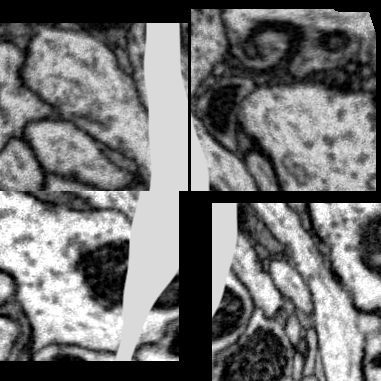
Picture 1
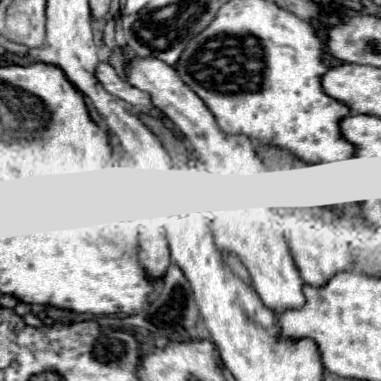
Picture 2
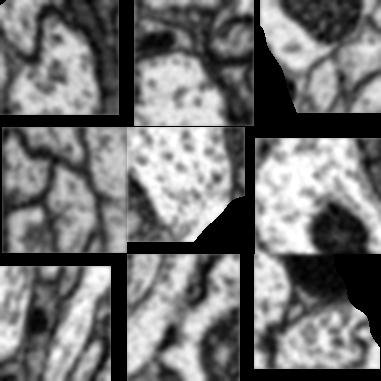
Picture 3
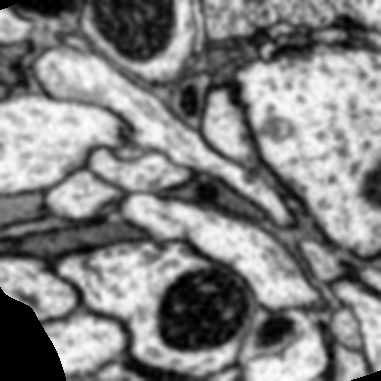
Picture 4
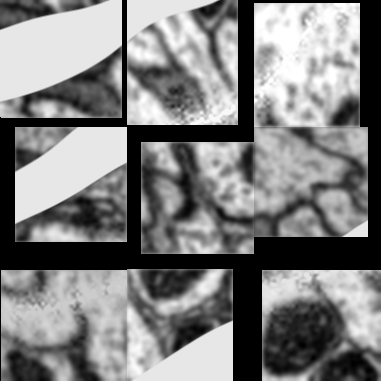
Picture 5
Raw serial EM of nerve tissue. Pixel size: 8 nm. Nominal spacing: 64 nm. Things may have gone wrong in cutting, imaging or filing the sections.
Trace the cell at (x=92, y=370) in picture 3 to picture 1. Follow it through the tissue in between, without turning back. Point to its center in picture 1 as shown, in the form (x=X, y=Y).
(x=261, y=168)

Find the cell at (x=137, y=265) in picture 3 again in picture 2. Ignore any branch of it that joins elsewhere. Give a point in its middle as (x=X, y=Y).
(x=106, y=75)

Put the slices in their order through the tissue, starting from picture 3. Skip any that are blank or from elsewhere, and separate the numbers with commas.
3, 1, 2, 5, 4

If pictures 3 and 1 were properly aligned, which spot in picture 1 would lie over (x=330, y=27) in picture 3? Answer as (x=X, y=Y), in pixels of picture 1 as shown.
(x=272, y=366)

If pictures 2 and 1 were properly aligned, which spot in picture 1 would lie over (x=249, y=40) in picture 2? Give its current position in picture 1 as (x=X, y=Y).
(x=112, y=306)

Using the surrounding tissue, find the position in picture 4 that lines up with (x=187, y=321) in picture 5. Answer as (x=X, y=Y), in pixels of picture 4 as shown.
(x=181, y=77)

